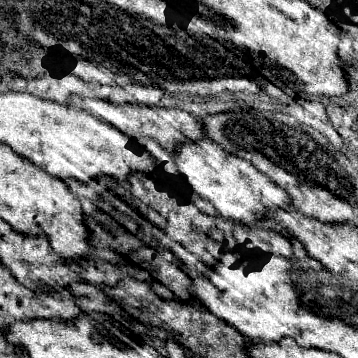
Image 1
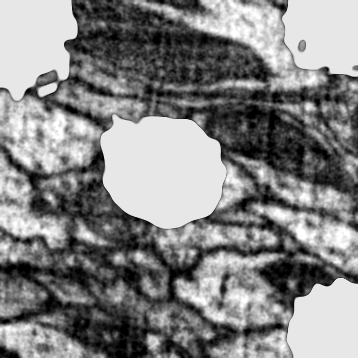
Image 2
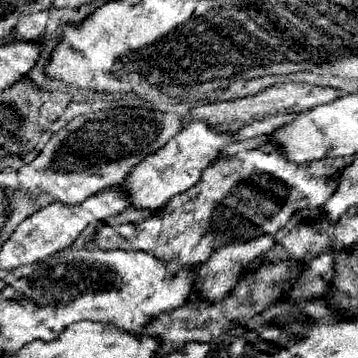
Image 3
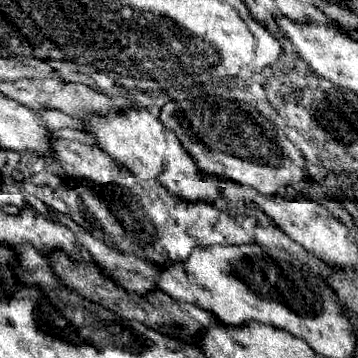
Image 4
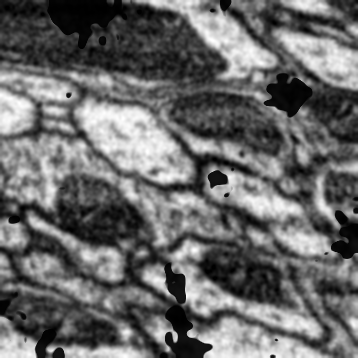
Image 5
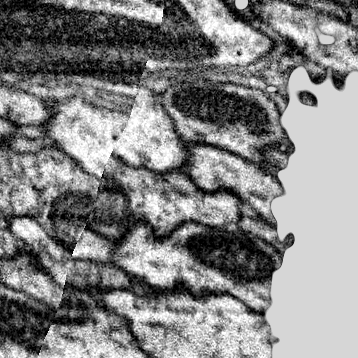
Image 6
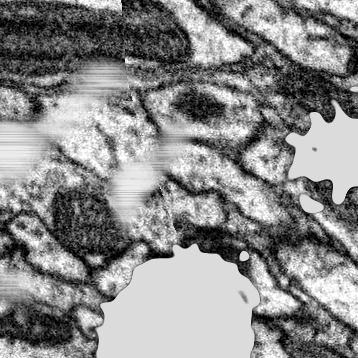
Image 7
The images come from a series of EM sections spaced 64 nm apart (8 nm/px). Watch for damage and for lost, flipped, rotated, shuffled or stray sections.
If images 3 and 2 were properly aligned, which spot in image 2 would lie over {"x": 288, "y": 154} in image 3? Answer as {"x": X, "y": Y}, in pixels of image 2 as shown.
{"x": 72, "y": 158}

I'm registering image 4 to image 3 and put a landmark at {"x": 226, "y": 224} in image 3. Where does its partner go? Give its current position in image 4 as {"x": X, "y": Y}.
{"x": 145, "y": 236}

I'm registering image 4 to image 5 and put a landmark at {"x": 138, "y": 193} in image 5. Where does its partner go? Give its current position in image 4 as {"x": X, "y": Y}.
{"x": 153, "y": 203}

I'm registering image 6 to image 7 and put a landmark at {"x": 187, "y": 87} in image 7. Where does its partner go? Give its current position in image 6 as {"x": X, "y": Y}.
{"x": 193, "y": 85}

